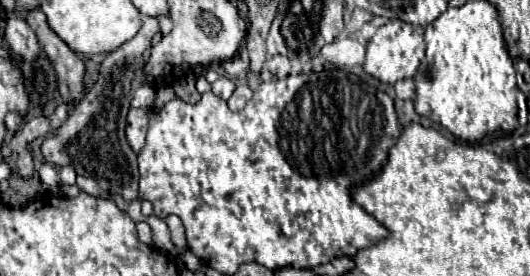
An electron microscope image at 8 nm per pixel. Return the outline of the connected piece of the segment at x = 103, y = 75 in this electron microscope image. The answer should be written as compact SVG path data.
M143 17L143 27L139 33L123 43L119 49L107 53L99 65L99 75L95 85L83 95L81 103L67 117L67 121L57 129L57 135L49 137L41 145L43 157L53 165L71 165L77 175L95 179L103 189L121 195L125 201L137 199L137 155L125 139L125 119L129 113L129 103L133 97L133 79L137 71L143 69L143 53L151 47L153 35L159 31L159 21L155 17Z

